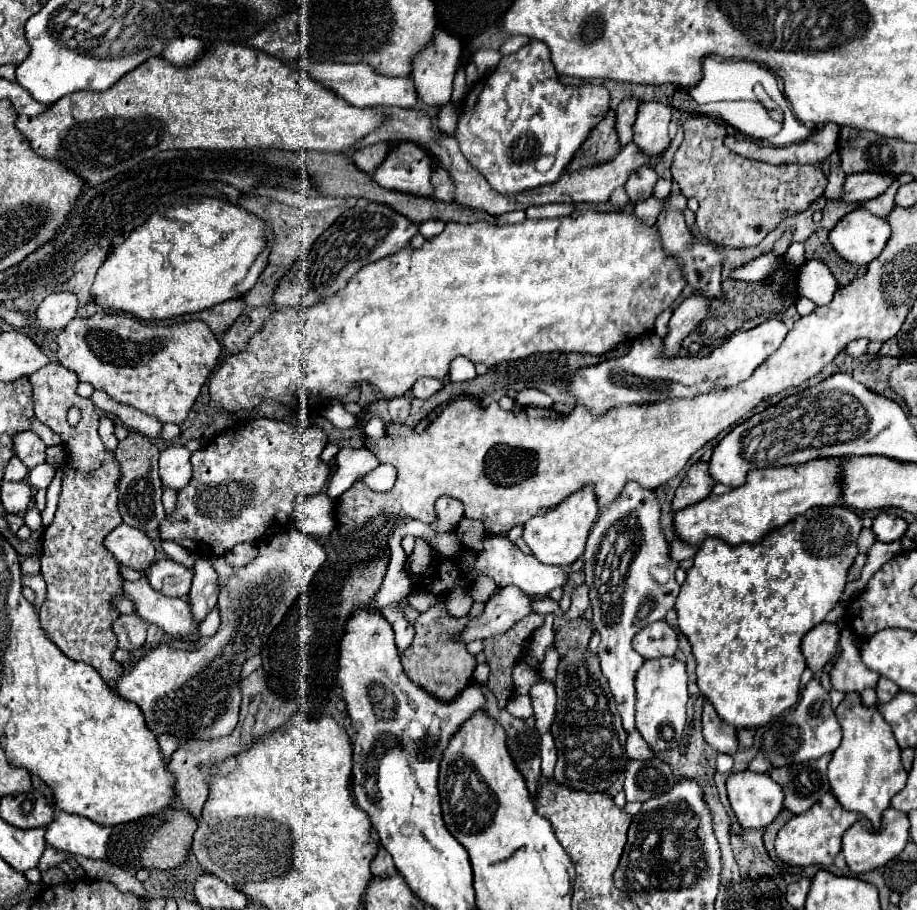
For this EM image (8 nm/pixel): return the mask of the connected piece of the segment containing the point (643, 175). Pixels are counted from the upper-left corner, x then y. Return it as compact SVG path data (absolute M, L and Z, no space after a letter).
M642 167L640 171L632 173L630 179L628 179L628 183L624 185L624 189L626 189L628 197L630 197L630 203L634 205L636 201L650 199L652 193L654 193L656 181L658 181L658 175L650 167Z

